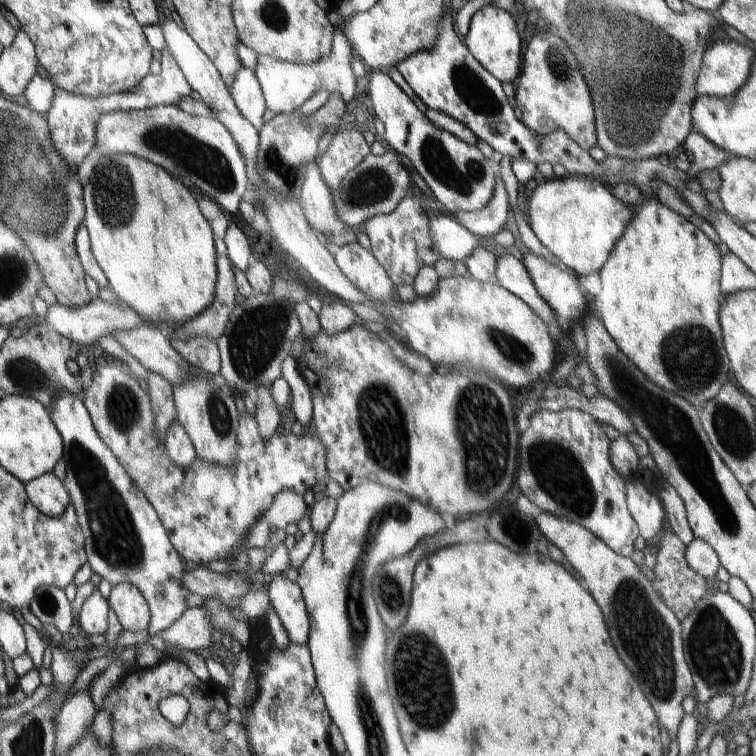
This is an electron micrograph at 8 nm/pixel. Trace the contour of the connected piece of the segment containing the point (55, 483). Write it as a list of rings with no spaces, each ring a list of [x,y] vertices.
[[[53,472],[28,481],[25,489],[32,504],[49,517],[62,516],[71,502],[63,482]]]

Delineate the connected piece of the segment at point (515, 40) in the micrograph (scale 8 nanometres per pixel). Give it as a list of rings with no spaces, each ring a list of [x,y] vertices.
[[[486,5],[477,10],[471,18],[469,31],[463,38],[466,48],[478,62],[501,83],[513,84],[520,76],[522,66],[522,35],[523,25],[515,21],[506,10],[494,5]]]

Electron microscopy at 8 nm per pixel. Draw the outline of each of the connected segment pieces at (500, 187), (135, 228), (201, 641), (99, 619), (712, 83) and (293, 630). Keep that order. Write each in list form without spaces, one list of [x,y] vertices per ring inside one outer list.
[[[499,174],[496,176],[496,183],[496,193],[492,194],[492,200],[482,210],[458,211],[456,214],[449,214],[466,230],[483,239],[500,232],[504,228],[508,216],[510,216],[511,205],[509,204],[508,193]]]
[[[100,154],[96,166],[94,166],[94,173],[90,176],[88,184],[83,189],[84,225],[89,232],[92,252],[117,298],[120,298],[124,304],[128,304],[134,312],[138,312],[150,324],[158,324],[158,322],[183,323],[188,319],[194,318],[194,316],[198,316],[205,308],[208,308],[208,305],[215,297],[214,292],[218,276],[216,258],[218,253],[214,242],[216,236],[213,234],[208,221],[200,212],[200,207],[197,203],[198,195],[195,195],[180,180],[176,180],[171,174],[168,174],[166,169],[156,164],[150,164],[148,160],[132,156],[132,154],[110,154],[110,156]]]
[[[188,607],[184,612],[184,616],[180,620],[176,620],[170,628],[163,630],[162,640],[166,647],[180,646],[182,650],[196,650],[209,649],[212,646],[212,624],[208,618],[208,612],[201,607]]]
[[[98,588],[86,598],[78,616],[80,629],[86,634],[100,634],[106,636],[108,630],[108,599],[104,598]]]
[[[734,39],[716,40],[703,52],[695,89],[698,95],[732,96],[750,76],[754,49]]]
[[[274,575],[262,583],[276,616],[280,617],[290,644],[307,644],[310,618],[298,584],[282,575]]]

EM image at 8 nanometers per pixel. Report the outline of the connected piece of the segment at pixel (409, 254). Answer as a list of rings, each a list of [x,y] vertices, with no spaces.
[[[412,194],[400,200],[396,210],[390,214],[372,216],[364,220],[366,234],[370,239],[371,253],[378,264],[384,268],[395,286],[413,286],[414,279],[420,268],[434,267],[441,254],[432,242],[429,219],[431,214],[425,212]]]

